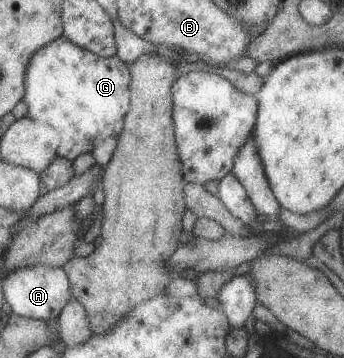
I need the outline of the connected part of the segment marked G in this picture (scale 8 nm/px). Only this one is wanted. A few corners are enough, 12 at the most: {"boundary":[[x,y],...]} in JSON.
{"boundary":[[62,35],[28,65],[29,116],[74,161],[119,138],[131,68]]}

